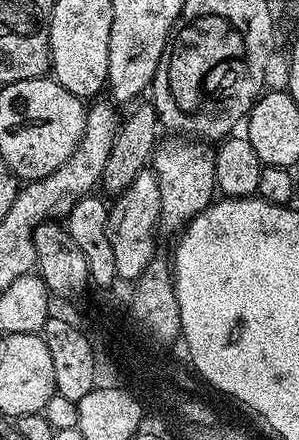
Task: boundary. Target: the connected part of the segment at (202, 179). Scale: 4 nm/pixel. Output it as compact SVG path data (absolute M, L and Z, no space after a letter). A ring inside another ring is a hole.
M168 139L155 150L151 168L158 179L160 192L160 223L166 230L183 230L184 226L212 204L216 188L214 153L207 144L196 139Z

